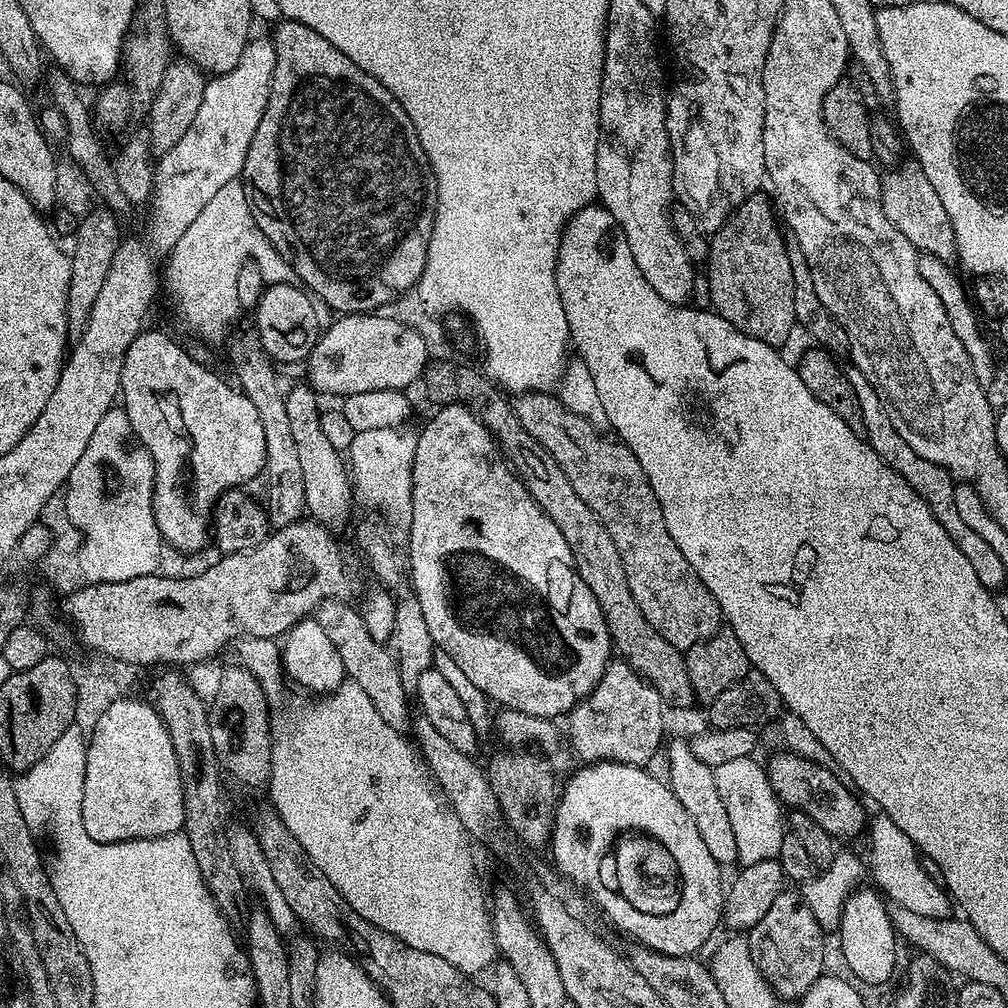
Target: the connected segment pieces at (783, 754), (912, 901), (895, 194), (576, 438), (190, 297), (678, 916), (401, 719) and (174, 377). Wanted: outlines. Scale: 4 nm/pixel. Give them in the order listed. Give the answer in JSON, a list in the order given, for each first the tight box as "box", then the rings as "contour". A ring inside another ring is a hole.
[{"box":[766,750,865,841],"contour":[[[781,750],[766,760],[766,771],[770,786],[785,809],[805,812],[837,841],[848,840],[865,831],[863,806],[856,801],[853,789],[831,767],[814,763],[796,752]]]},{"box":[868,814,948,918],"contour":[[[880,814],[871,819],[868,834],[872,836],[868,872],[875,887],[890,902],[892,900],[893,905],[911,910],[924,918],[936,918],[936,904],[944,904],[948,893],[934,876],[933,878],[929,876],[931,873],[926,868],[916,868],[918,861],[908,856],[908,844],[904,844],[904,840],[908,838],[906,834],[903,834],[891,820],[888,824],[880,824]],[[904,856],[908,856],[908,860],[904,860]],[[880,860],[884,860],[884,872],[880,872]],[[888,860],[896,860],[896,864],[892,864],[892,872],[888,872]]]},{"box":[880,158,957,262],"contour":[[[915,158],[905,159],[889,167],[881,175],[880,205],[886,218],[890,218],[890,222],[894,222],[898,230],[902,230],[902,234],[906,234],[906,238],[915,246],[917,253],[926,252],[927,257],[945,262],[957,259],[954,226],[950,226],[950,214],[946,214],[946,206],[942,206],[938,190],[930,186],[930,178],[926,178],[922,166]]]},{"box":[511,391,722,650],"contour":[[[547,391],[521,392],[511,401],[518,422],[526,426],[526,434],[534,438],[562,466],[562,474],[570,478],[570,486],[590,510],[606,526],[606,534],[614,538],[618,546],[618,558],[622,558],[622,570],[626,570],[626,582],[630,582],[630,594],[638,602],[638,610],[646,622],[681,650],[703,644],[722,627],[720,607],[706,590],[702,578],[694,574],[694,566],[686,562],[686,554],[678,550],[670,530],[666,530],[666,518],[662,518],[662,506],[650,490],[650,482],[638,466],[638,458],[625,444],[611,435],[603,436],[593,421],[574,414],[555,395]]]},{"box":[167,179,295,340],"contour":[[[239,179],[226,182],[226,186],[222,186],[222,190],[218,190],[210,202],[206,202],[202,214],[190,222],[186,234],[178,238],[167,260],[168,292],[172,295],[172,304],[181,322],[204,340],[222,339],[236,314],[241,313],[238,270],[242,270],[245,264],[258,265],[267,285],[287,284],[295,279],[293,268],[254,222],[246,190]]]},{"box":[550,760,726,954],"contour":[[[597,760],[595,762],[585,763],[584,768],[580,768],[568,780],[568,785],[563,785],[562,791],[559,793],[556,802],[556,812],[554,815],[554,823],[552,826],[552,839],[550,841],[550,853],[552,852],[552,860],[556,863],[558,871],[564,875],[564,880],[571,882],[575,876],[592,876],[592,860],[600,860],[600,844],[608,844],[608,828],[624,828],[624,820],[640,820],[640,828],[656,828],[656,836],[664,836],[664,844],[680,844],[680,876],[688,876],[688,900],[680,900],[680,908],[672,908],[672,916],[660,916],[653,918],[653,916],[640,916],[640,908],[624,908],[624,900],[608,900],[608,908],[603,915],[606,920],[609,920],[614,927],[620,932],[625,932],[628,936],[633,936],[636,942],[639,942],[645,948],[652,948],[656,952],[662,954],[696,954],[699,953],[700,944],[704,944],[712,936],[712,931],[716,927],[721,927],[722,913],[724,911],[724,894],[726,891],[725,885],[720,885],[720,872],[722,872],[721,865],[716,863],[716,860],[711,856],[710,850],[706,850],[705,844],[698,838],[698,829],[693,826],[690,814],[686,814],[686,810],[680,811],[680,820],[672,820],[672,800],[674,794],[671,788],[663,779],[660,780],[656,776],[651,776],[644,766],[637,766],[635,764],[619,764],[613,760]]]},{"box":[314,599,413,733],"contour":[[[343,599],[323,600],[319,608],[314,613],[314,619],[318,626],[322,626],[322,631],[330,637],[330,643],[334,645],[334,650],[338,650],[338,655],[342,658],[342,666],[347,679],[353,680],[374,702],[374,710],[384,721],[386,726],[394,726],[394,730],[402,733],[409,731],[413,709],[408,709],[410,693],[402,686],[400,671],[396,665],[393,653],[388,652],[383,643],[375,640],[371,636],[370,630],[366,630],[366,622],[362,622],[359,611],[352,608]]]},{"box":[120,331,266,552],"contour":[[[141,331],[126,350],[120,375],[122,407],[130,418],[133,437],[143,444],[154,462],[152,509],[161,541],[180,552],[200,552],[210,544],[214,509],[220,497],[263,473],[266,435],[258,410],[239,387],[231,384],[231,388],[222,377],[199,364],[186,349],[179,348],[166,333],[148,331]]]}]

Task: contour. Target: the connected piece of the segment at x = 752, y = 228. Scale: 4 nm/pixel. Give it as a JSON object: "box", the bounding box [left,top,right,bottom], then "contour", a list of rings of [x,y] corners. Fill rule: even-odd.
{"box":[706,194,797,346],"contour":[[[764,194],[751,196],[718,231],[711,233],[706,261],[708,296],[712,299],[711,307],[726,318],[730,326],[742,330],[742,334],[750,338],[781,346],[787,342],[792,328],[797,327],[794,282],[790,258],[784,245],[786,236],[778,223],[773,201],[769,200]]]}

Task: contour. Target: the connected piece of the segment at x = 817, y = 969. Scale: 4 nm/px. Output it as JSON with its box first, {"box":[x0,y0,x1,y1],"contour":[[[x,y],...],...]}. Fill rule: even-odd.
{"box":[747,890,825,1001],"contour":[[[785,890],[774,898],[770,910],[758,918],[752,928],[747,929],[748,949],[764,981],[782,1000],[799,1001],[801,996],[814,986],[814,982],[825,971],[824,940],[820,937],[822,925],[818,922],[813,905],[808,904],[791,890]]]}

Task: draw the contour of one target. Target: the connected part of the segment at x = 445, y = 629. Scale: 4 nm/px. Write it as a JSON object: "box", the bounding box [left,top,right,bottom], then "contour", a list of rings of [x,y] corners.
{"box":[406,404,614,718],"contour":[[[446,404],[435,409],[437,412],[419,429],[414,446],[414,466],[412,467],[412,517],[406,533],[408,539],[408,568],[412,571],[411,595],[415,596],[418,606],[422,606],[422,618],[430,629],[430,638],[437,649],[440,648],[452,659],[452,664],[477,688],[492,700],[497,700],[500,708],[513,708],[522,714],[545,718],[563,717],[572,711],[579,700],[584,700],[598,686],[602,674],[608,669],[614,656],[612,639],[602,618],[598,598],[590,594],[590,586],[582,582],[576,569],[570,546],[562,538],[562,530],[550,522],[547,514],[534,502],[526,486],[508,466],[507,460],[500,455],[496,439],[486,430],[479,420],[464,404]]]}

